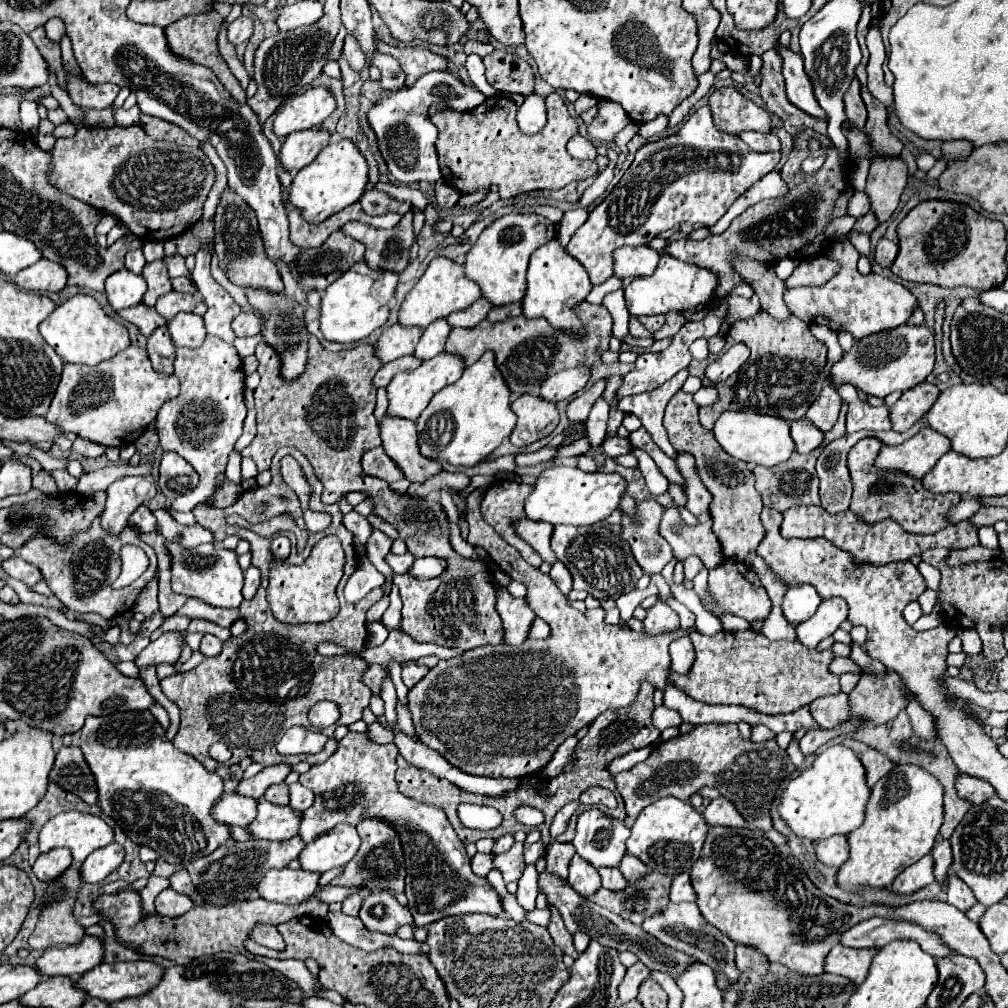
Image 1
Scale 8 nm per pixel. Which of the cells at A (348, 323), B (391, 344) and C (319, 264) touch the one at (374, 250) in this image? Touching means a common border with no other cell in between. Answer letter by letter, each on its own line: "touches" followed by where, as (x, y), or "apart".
A: touches (380, 267)
B: apart
C: touches (355, 239)

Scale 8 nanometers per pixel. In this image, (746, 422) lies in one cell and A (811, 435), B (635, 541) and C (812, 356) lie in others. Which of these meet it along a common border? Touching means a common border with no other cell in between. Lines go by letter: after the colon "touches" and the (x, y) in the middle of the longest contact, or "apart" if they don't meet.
A: touches (792, 437)
B: apart
C: touches (754, 411)

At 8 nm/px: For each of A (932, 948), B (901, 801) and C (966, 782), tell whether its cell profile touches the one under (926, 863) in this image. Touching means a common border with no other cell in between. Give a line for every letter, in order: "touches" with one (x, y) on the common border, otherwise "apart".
A: apart
B: touches (908, 866)
C: apart

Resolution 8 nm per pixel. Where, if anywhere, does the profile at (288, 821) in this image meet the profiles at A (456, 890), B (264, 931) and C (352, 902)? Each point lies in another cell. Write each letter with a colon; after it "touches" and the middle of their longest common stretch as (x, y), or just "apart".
A: touches (299, 824)
B: apart
C: apart

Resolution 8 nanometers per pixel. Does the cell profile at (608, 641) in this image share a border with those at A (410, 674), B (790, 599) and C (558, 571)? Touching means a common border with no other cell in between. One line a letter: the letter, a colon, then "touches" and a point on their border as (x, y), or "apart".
A: touches (420, 679)
B: apart
C: touches (556, 585)

